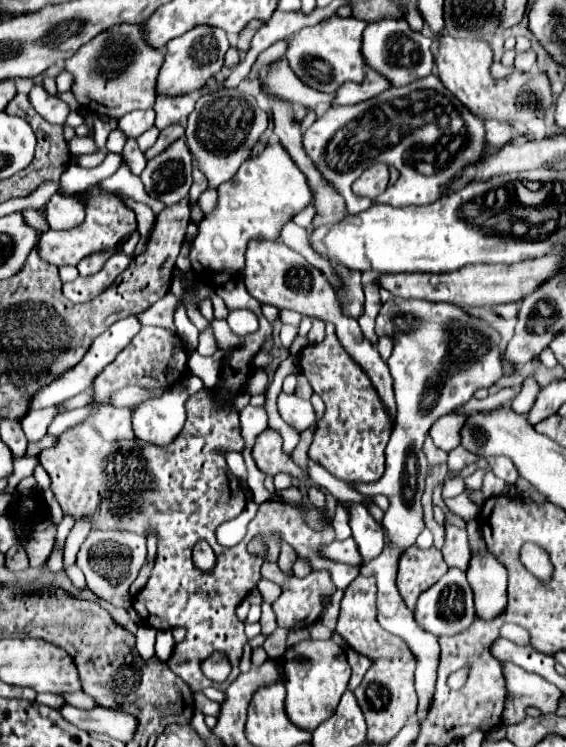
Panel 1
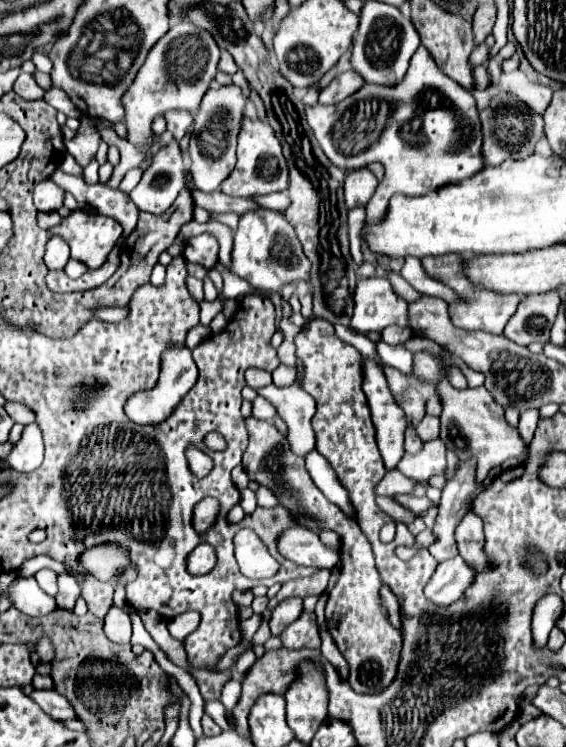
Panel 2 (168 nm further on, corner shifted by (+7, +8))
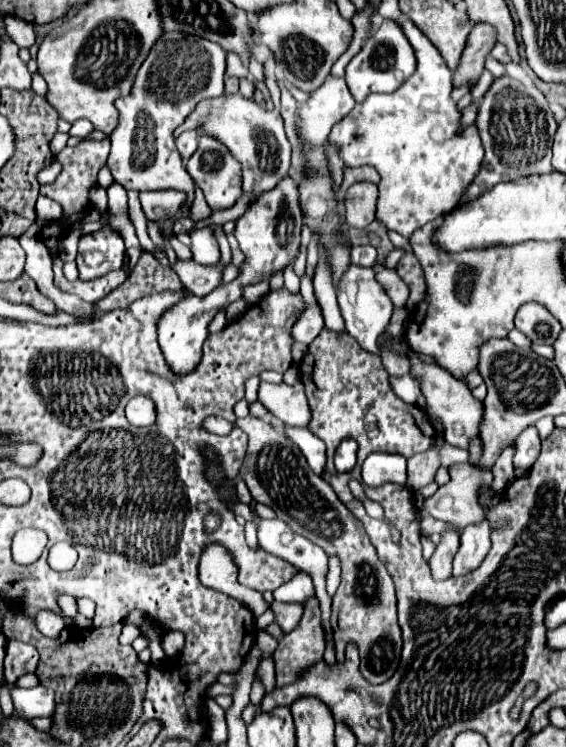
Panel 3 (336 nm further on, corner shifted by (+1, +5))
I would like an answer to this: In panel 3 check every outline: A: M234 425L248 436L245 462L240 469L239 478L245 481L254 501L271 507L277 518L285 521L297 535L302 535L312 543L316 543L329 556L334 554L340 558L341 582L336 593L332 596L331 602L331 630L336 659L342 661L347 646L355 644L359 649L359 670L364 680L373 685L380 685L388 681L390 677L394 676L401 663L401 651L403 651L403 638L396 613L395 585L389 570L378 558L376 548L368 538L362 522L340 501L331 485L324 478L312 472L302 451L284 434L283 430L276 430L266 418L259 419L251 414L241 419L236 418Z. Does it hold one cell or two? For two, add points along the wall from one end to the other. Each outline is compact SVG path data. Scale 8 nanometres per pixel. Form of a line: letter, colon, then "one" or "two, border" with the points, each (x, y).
A: one

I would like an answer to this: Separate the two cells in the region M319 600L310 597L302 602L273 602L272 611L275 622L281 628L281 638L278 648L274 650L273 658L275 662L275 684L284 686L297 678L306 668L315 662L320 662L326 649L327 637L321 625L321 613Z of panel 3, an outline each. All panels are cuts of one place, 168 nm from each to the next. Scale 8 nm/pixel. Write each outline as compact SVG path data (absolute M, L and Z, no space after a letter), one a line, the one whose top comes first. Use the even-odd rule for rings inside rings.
M310 597L305 600L304 612L300 618L300 622L297 624L296 628L293 628L292 632L281 636L278 648L274 650L275 684L277 686L284 686L294 681L294 678L297 678L303 670L313 665L315 662L320 662L323 658L327 637L321 625L321 613L318 603L319 600L315 597Z
M273 602L271 604L275 616L275 622L281 628L281 636L287 635L296 628L304 612L304 603L302 602Z

